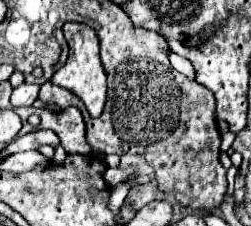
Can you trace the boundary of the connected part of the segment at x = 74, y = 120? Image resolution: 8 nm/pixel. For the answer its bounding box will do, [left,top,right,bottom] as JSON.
[18,108,92,154]

